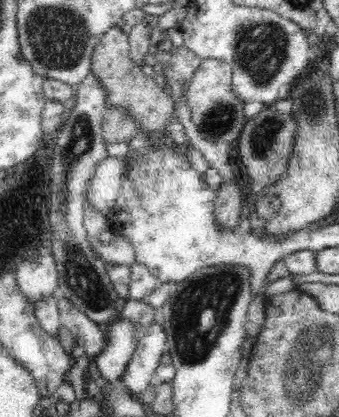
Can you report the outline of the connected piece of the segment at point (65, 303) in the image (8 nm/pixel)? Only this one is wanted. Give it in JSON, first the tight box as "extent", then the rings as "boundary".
{"extent":[58,296,107,359],"boundary":[[[60,296],[58,309],[60,324],[77,339],[77,344],[83,348],[89,358],[94,359],[105,350],[107,336],[101,324],[91,320],[65,296]]]}

